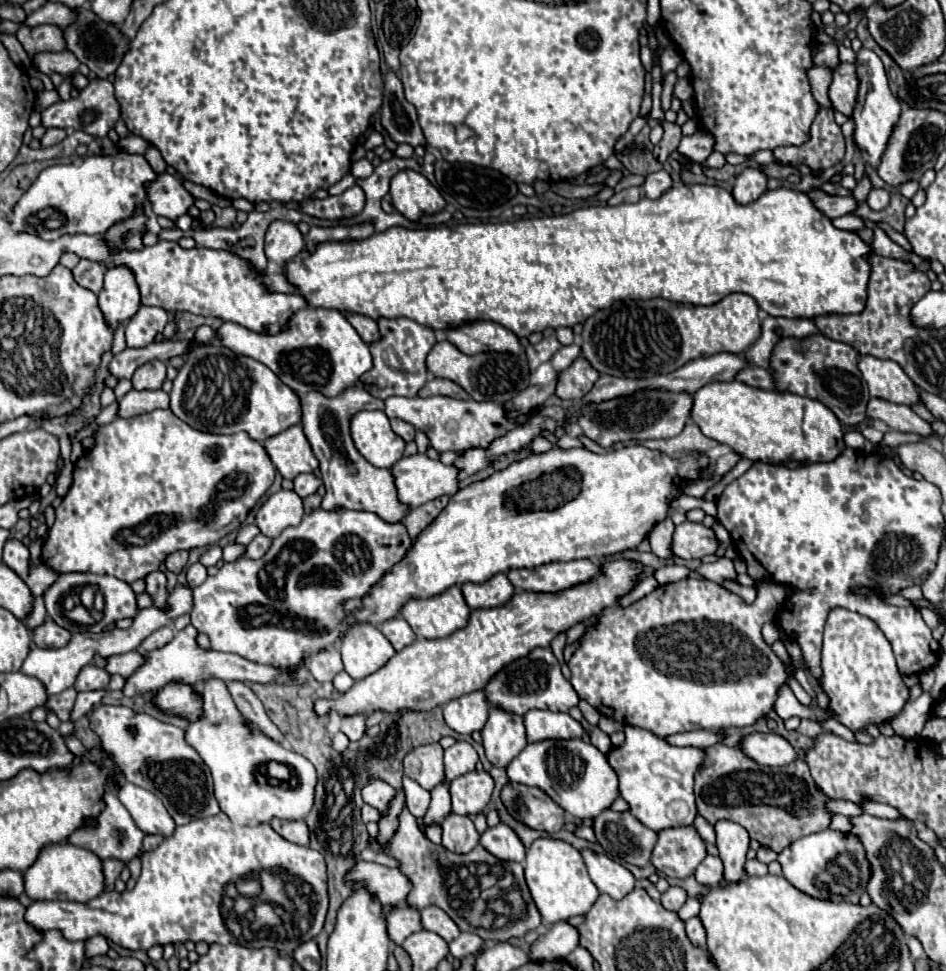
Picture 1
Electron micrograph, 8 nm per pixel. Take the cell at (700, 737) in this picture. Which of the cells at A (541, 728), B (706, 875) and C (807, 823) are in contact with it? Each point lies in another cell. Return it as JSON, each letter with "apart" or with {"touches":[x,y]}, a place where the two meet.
{"A":"apart","B":"apart","C":{"touches":[711,745]}}

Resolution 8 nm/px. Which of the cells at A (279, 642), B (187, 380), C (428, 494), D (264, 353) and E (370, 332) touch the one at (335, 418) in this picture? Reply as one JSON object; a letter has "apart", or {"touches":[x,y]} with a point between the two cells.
{"A":{"touches":[362,509]},"B":{"touches":[300,408]},"C":{"touches":[396,491]},"D":{"touches":[325,393]},"E":"apart"}

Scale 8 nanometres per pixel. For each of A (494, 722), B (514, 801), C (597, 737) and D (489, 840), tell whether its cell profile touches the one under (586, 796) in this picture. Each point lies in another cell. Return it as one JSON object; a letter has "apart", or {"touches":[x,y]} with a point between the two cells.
{"A":{"touches":[516,756]},"B":{"touches":[545,795]},"C":{"touches":[597,749]},"D":"apart"}

